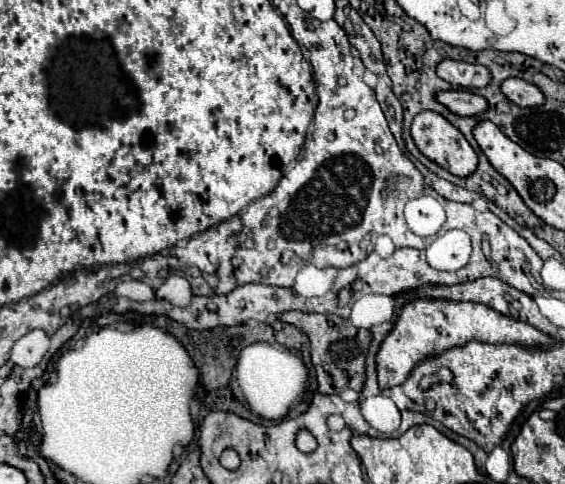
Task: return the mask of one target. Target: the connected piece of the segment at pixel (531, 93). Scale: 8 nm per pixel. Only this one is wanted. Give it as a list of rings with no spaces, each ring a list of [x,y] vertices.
[[[505,79],[501,83],[503,95],[519,107],[539,107],[545,103],[543,93],[525,79]]]

